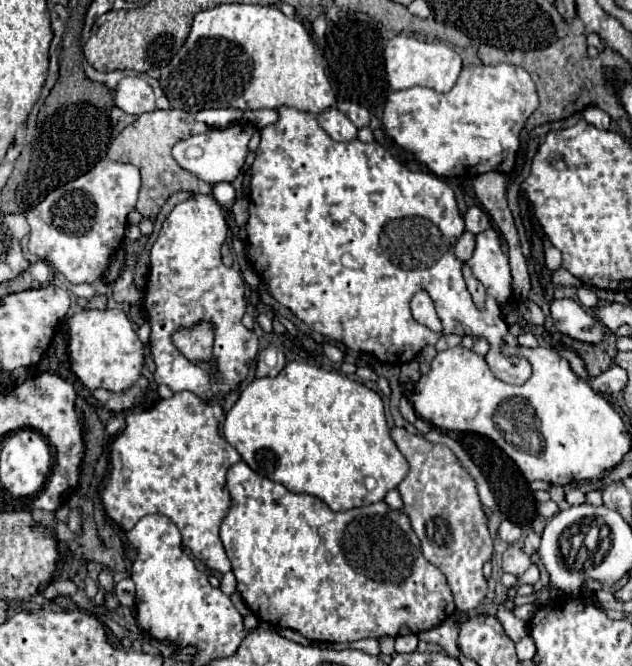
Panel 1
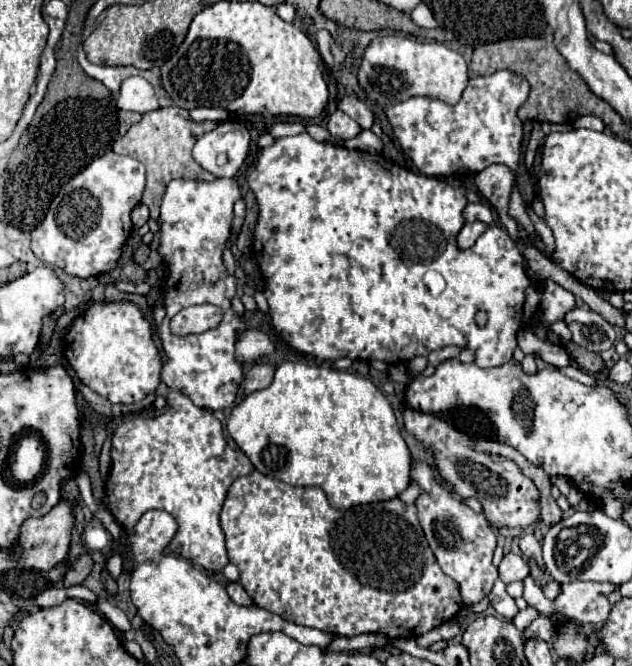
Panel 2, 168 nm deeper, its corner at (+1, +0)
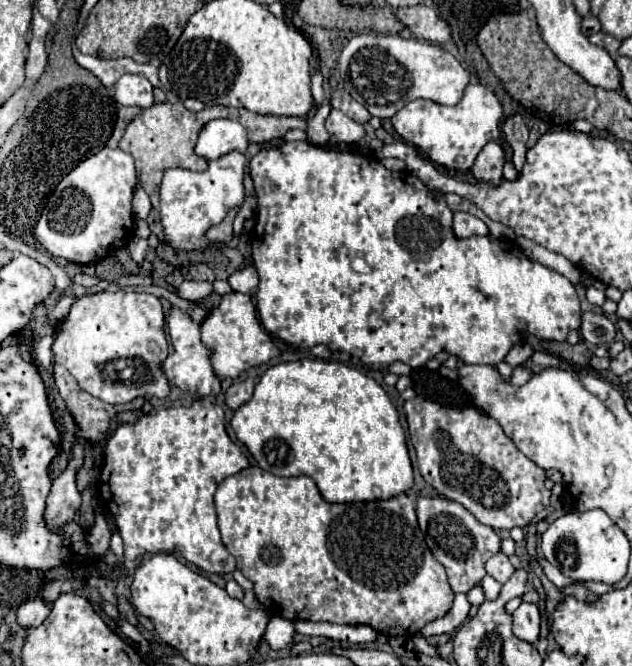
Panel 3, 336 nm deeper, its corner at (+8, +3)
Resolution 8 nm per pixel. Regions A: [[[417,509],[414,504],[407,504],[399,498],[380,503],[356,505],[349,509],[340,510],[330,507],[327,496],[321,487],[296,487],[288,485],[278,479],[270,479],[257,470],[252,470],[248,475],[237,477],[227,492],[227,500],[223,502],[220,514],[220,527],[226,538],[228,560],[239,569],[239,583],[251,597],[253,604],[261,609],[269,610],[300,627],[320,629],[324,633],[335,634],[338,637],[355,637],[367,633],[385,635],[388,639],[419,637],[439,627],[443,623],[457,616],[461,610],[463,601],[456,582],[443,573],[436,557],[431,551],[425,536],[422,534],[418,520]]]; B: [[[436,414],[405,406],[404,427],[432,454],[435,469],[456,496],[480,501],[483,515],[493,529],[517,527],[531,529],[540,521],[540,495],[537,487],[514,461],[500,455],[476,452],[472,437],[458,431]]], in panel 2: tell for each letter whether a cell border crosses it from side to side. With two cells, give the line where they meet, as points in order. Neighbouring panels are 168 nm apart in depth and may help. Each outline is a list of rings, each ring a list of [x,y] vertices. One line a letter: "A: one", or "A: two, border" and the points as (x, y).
A: one
B: one

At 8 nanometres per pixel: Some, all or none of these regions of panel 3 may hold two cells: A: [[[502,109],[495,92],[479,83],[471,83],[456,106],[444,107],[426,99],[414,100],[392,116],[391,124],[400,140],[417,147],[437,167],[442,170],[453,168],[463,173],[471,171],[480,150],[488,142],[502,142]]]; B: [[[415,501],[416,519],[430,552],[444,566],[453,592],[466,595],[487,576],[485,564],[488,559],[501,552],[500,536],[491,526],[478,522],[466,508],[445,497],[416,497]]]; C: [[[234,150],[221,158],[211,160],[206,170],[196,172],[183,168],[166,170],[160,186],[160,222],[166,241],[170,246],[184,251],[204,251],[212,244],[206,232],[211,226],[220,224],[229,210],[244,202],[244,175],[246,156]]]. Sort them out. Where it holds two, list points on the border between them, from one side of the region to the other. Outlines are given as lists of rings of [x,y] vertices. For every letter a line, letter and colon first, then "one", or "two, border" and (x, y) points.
A: one
B: one
C: one

